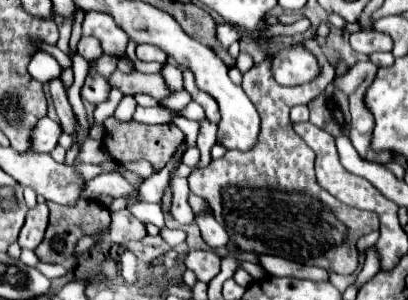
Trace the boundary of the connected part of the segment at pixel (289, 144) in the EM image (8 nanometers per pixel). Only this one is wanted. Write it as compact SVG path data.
M305 36L301 40L301 44L307 50L313 50L313 54L317 54L317 62L321 62L321 70L319 70L315 82L307 82L307 84L291 86L291 88L285 88L285 86L273 82L273 74L269 74L269 56L263 62L255 64L251 70L247 70L243 74L241 88L245 90L249 100L255 104L255 108L261 116L259 138L257 138L253 150L247 150L247 152L227 150L223 158L213 160L207 168L195 170L188 177L189 189L209 204L215 219L222 224L225 222L222 214L222 198L233 196L233 204L229 204L229 214L231 214L229 238L231 238L231 242L237 242L239 248L249 250L249 252L257 252L257 254L283 256L283 258L289 258L293 262L319 266L319 268L325 268L325 270L337 272L337 274L353 274L359 266L359 252L357 252L355 244L361 236L365 236L373 230L379 230L379 218L373 212L349 208L347 204L339 202L329 192L325 192L315 180L315 170L313 170L315 154L295 134L293 122L289 120L289 110L297 104L307 104L313 98L317 98L325 90L325 86L335 78L335 68L325 58L325 54L323 54L321 46L317 44L317 40Z

